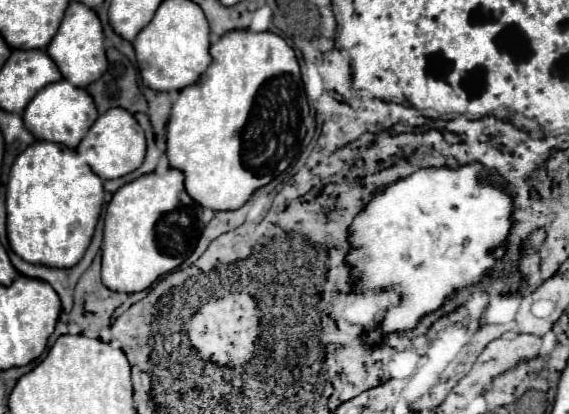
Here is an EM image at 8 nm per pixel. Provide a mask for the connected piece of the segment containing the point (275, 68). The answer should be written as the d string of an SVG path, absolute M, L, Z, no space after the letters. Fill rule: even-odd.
M234 29L210 45L210 55L214 61L206 73L202 73L194 85L184 87L172 105L166 155L170 167L184 173L186 191L194 201L214 211L230 211L244 205L256 189L284 173L298 157L310 109L294 49L280 35Z

